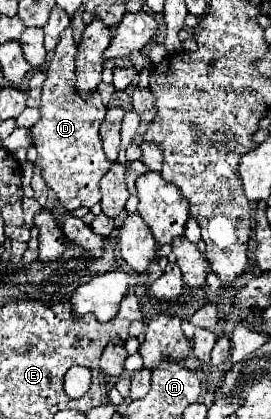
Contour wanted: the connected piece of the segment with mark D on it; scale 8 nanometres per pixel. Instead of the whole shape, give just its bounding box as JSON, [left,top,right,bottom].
[32,28,112,210]

